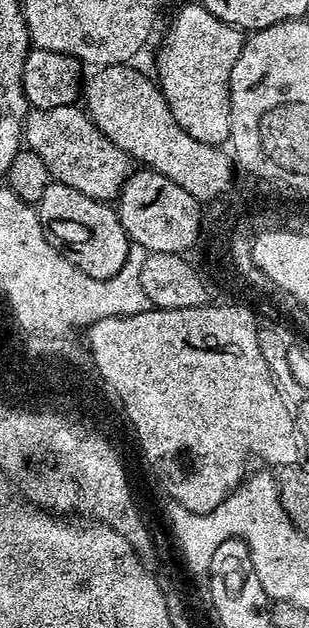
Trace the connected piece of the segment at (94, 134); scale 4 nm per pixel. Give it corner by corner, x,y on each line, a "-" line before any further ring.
78,104
62,105
52,109
31,109
26,121
23,122
23,136
26,148
38,155
41,163
45,163
47,176
52,182
73,187
73,191
81,191
81,195
89,195
98,201
114,202
133,172
132,158
102,133

